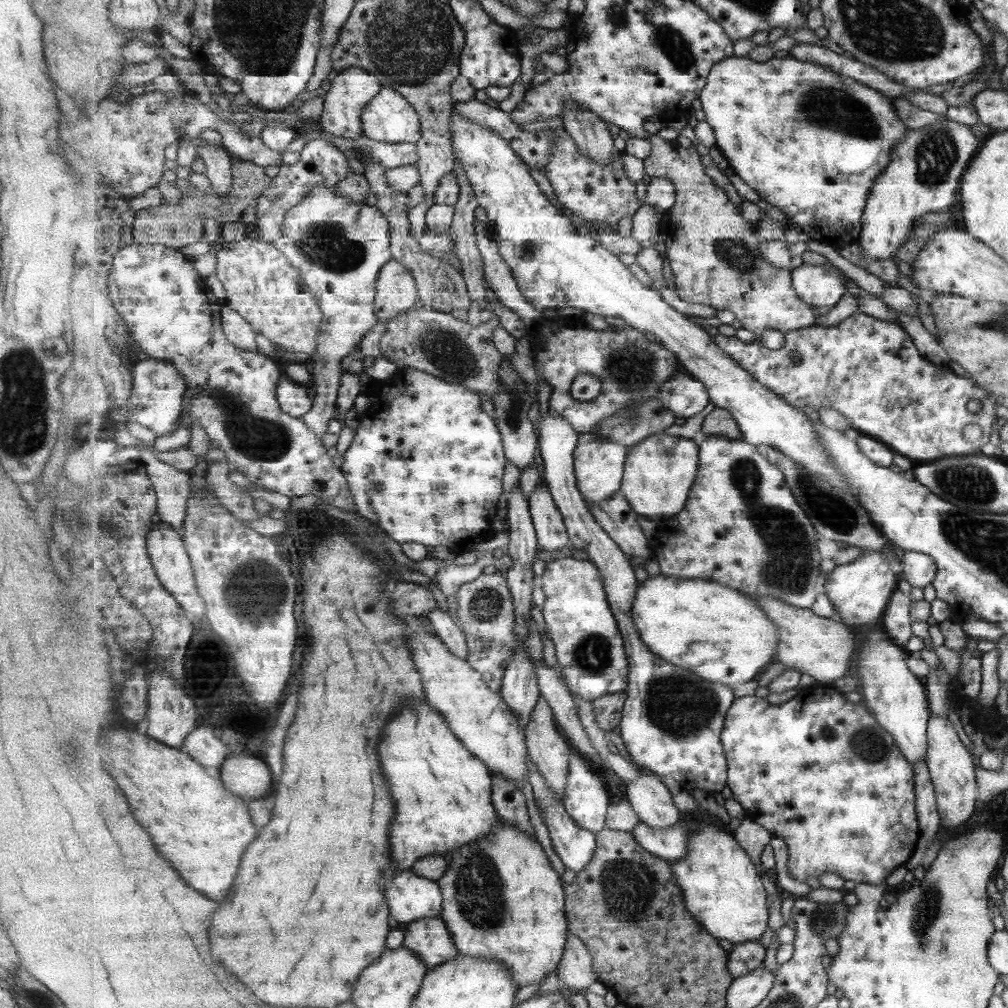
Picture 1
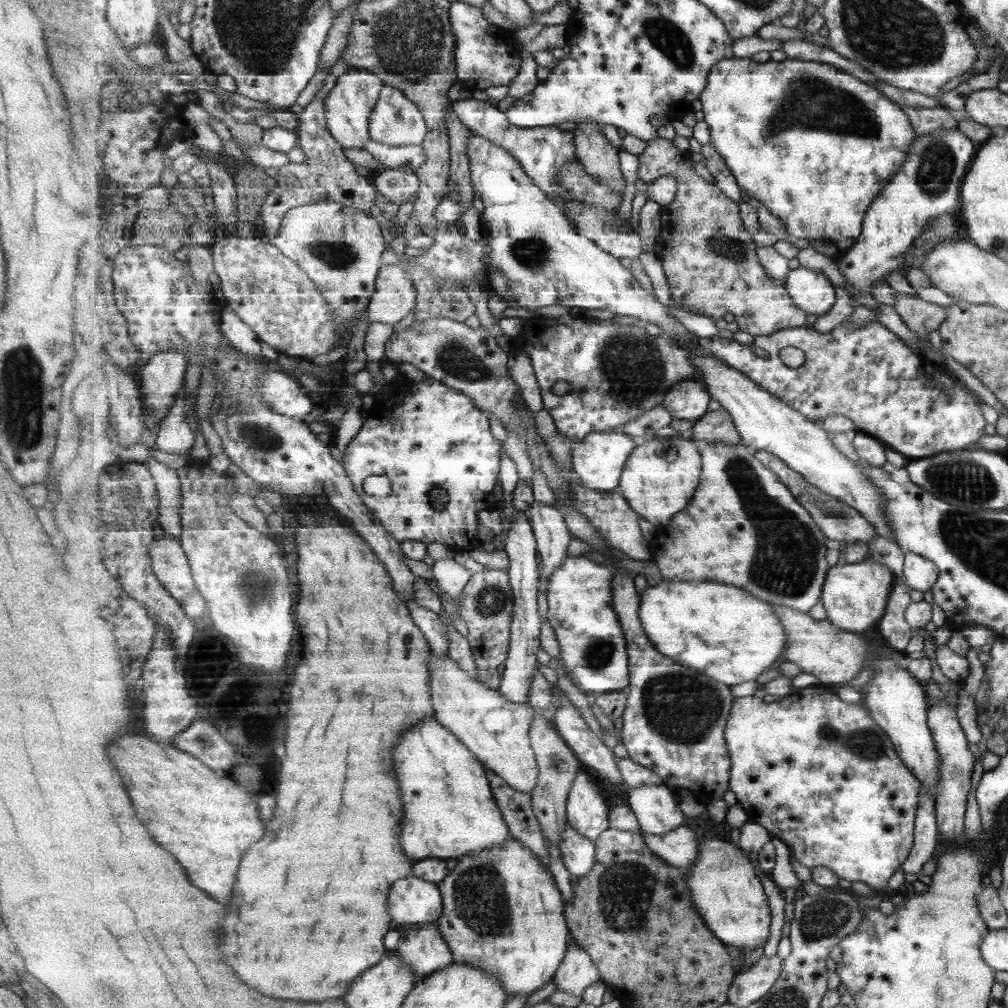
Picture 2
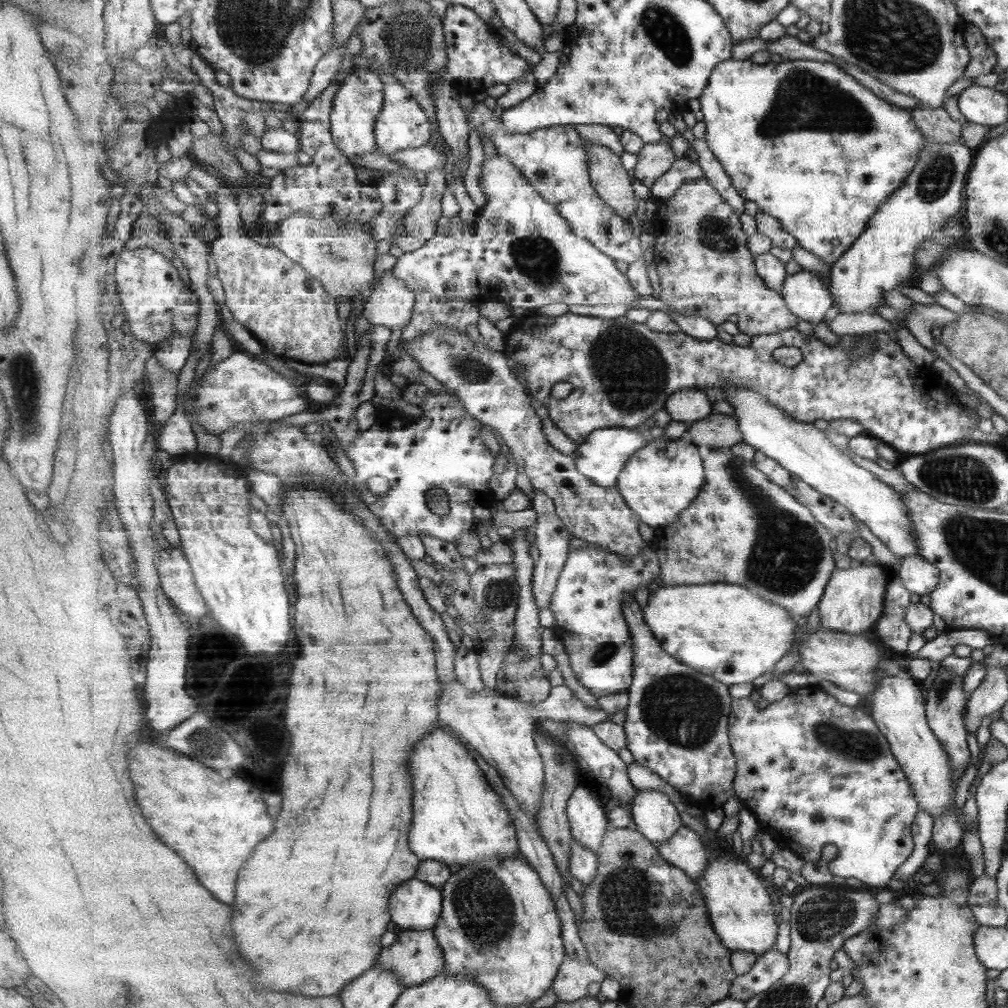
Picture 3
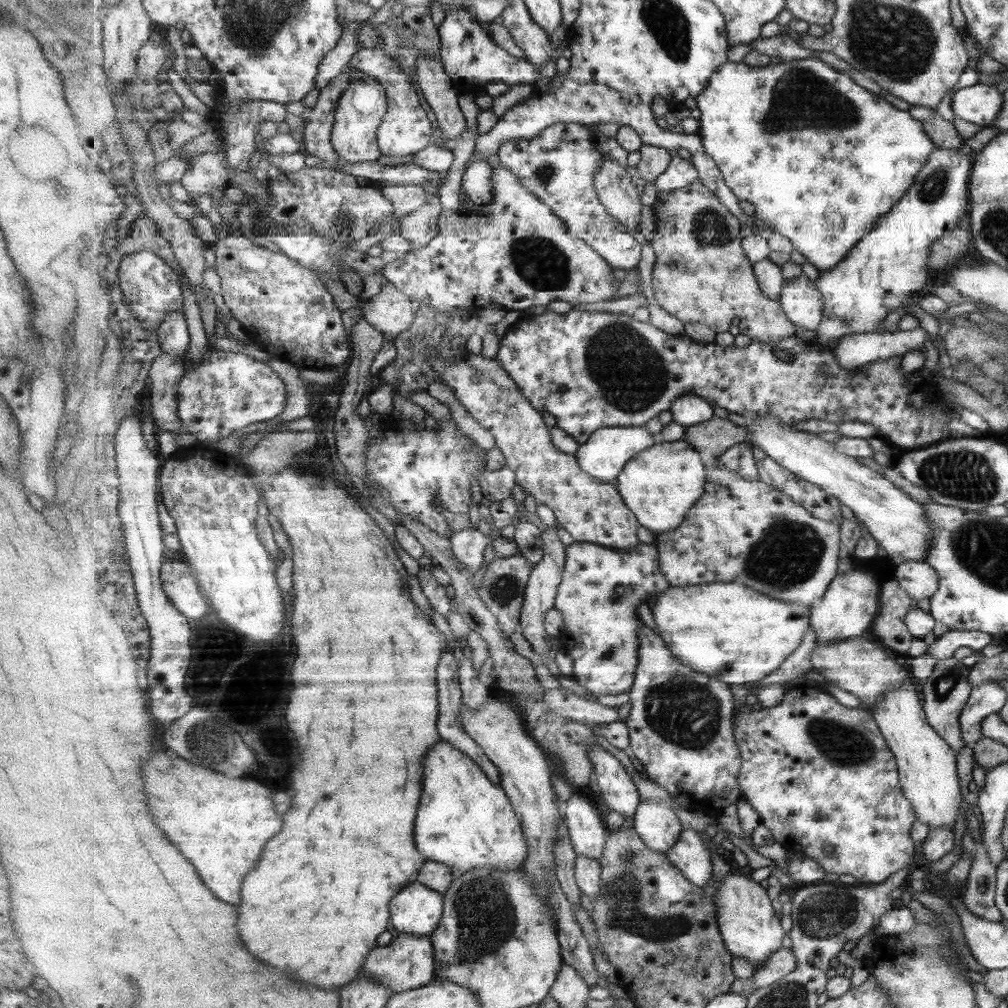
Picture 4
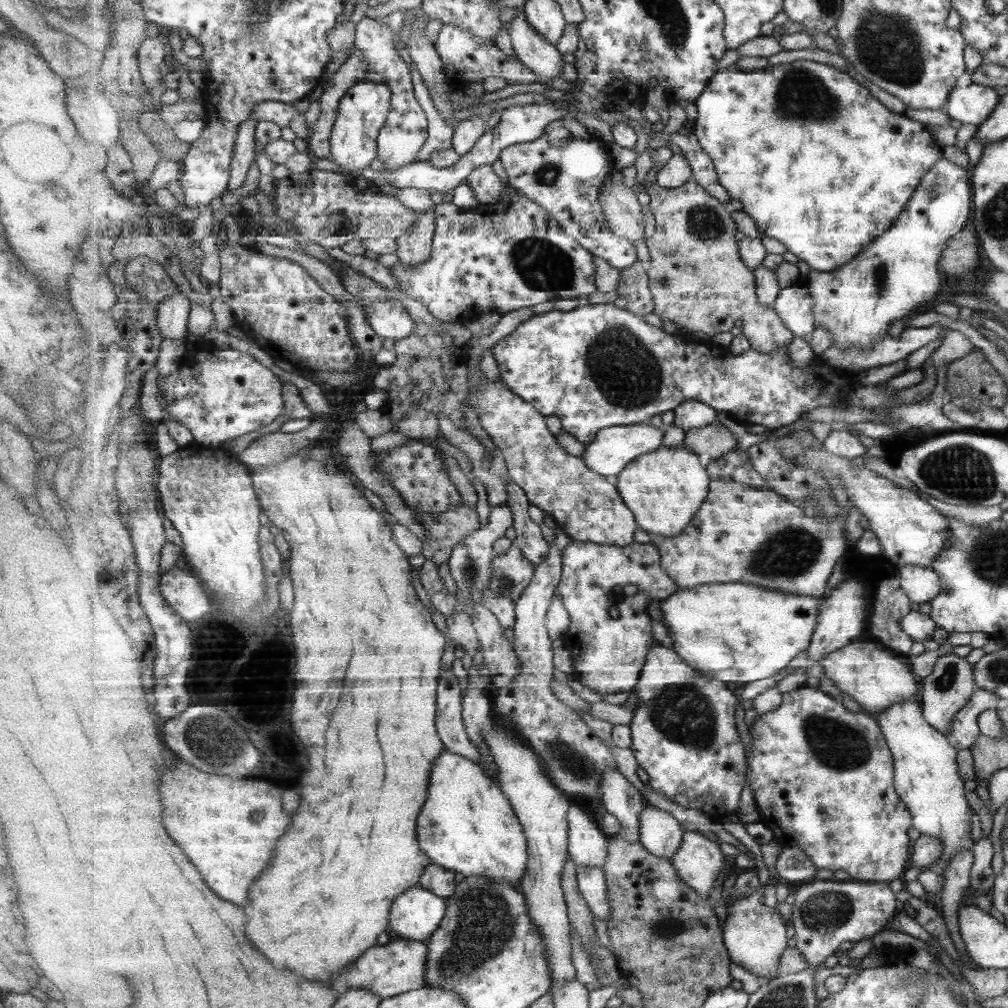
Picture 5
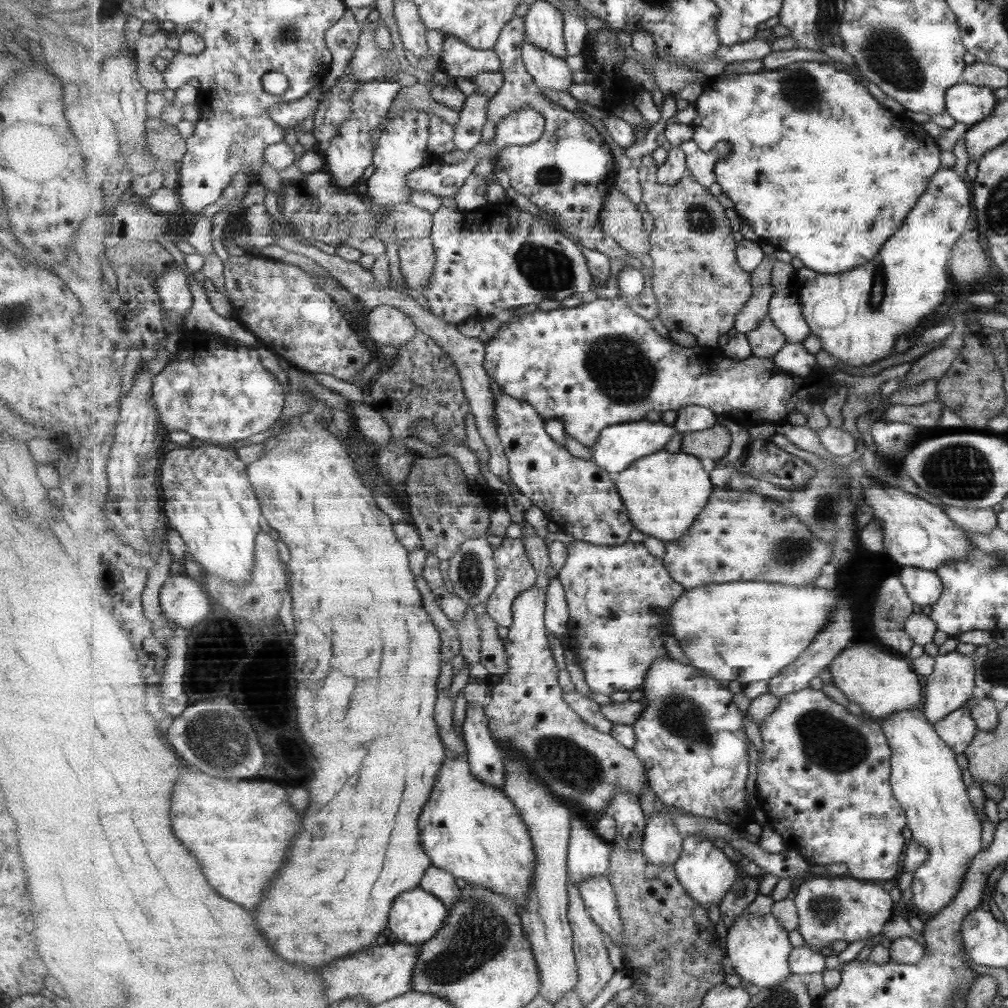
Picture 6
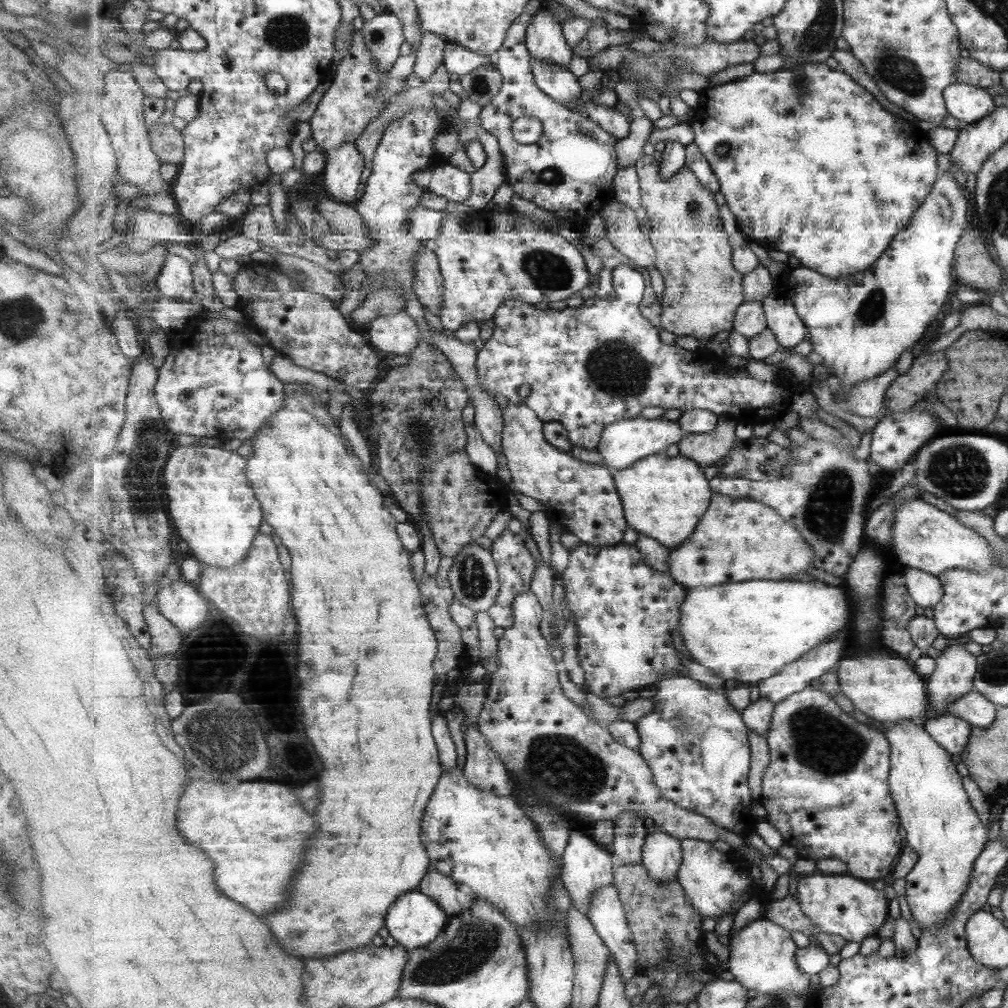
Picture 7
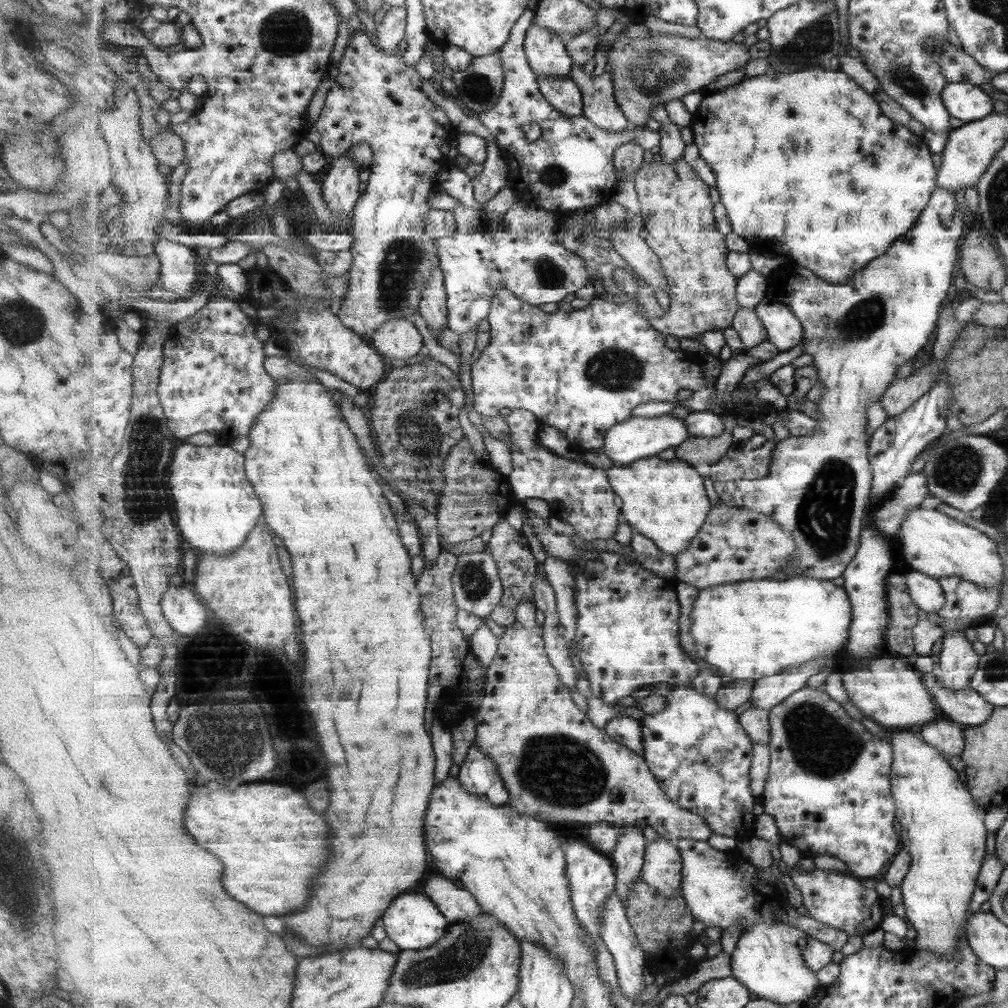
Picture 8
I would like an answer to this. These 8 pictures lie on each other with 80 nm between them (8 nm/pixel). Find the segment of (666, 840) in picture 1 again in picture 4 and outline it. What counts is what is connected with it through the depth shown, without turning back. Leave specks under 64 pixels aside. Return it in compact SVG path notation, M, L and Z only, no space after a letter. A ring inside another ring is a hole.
M695 830L683 831L679 843L667 853L667 856L668 860L679 868L680 872L684 872L689 881L697 887L707 889L709 883L713 881L713 852L707 848L707 844L705 844L700 832L695 832Z

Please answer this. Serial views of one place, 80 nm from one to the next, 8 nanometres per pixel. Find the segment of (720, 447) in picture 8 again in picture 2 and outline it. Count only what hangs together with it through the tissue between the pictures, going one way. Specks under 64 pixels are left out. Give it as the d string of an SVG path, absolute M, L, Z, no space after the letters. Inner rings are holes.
M725 409L709 412L693 425L691 434L708 444L742 444L742 436L732 415Z

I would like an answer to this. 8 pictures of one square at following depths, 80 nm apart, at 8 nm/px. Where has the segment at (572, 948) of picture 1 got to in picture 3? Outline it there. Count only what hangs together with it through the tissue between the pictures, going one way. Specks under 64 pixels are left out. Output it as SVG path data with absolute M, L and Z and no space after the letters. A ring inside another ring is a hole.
M566 957L552 991L563 1002L577 1002L589 994L591 982L600 983L608 974L590 961L579 957Z

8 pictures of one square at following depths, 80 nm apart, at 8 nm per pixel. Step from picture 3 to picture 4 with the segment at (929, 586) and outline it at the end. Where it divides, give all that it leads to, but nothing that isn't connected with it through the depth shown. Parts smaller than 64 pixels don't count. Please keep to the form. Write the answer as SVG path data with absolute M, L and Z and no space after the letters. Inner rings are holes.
M925 561L902 562L896 567L888 567L887 572L913 600L929 598L938 587L937 573Z

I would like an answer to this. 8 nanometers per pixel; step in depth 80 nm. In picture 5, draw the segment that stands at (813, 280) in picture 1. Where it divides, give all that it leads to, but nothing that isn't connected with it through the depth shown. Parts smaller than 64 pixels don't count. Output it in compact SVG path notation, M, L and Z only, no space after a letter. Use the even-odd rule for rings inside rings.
M807 276L799 277L796 282L784 287L773 304L796 338L805 338L816 328L812 292L809 292L806 282Z

